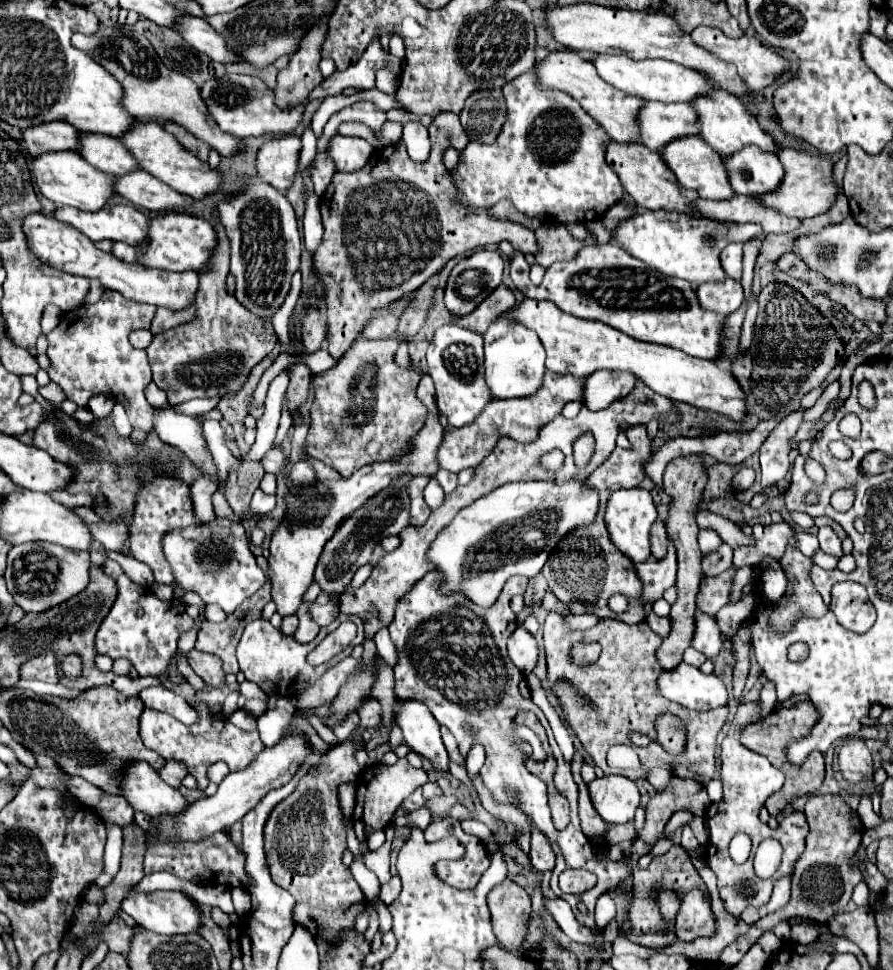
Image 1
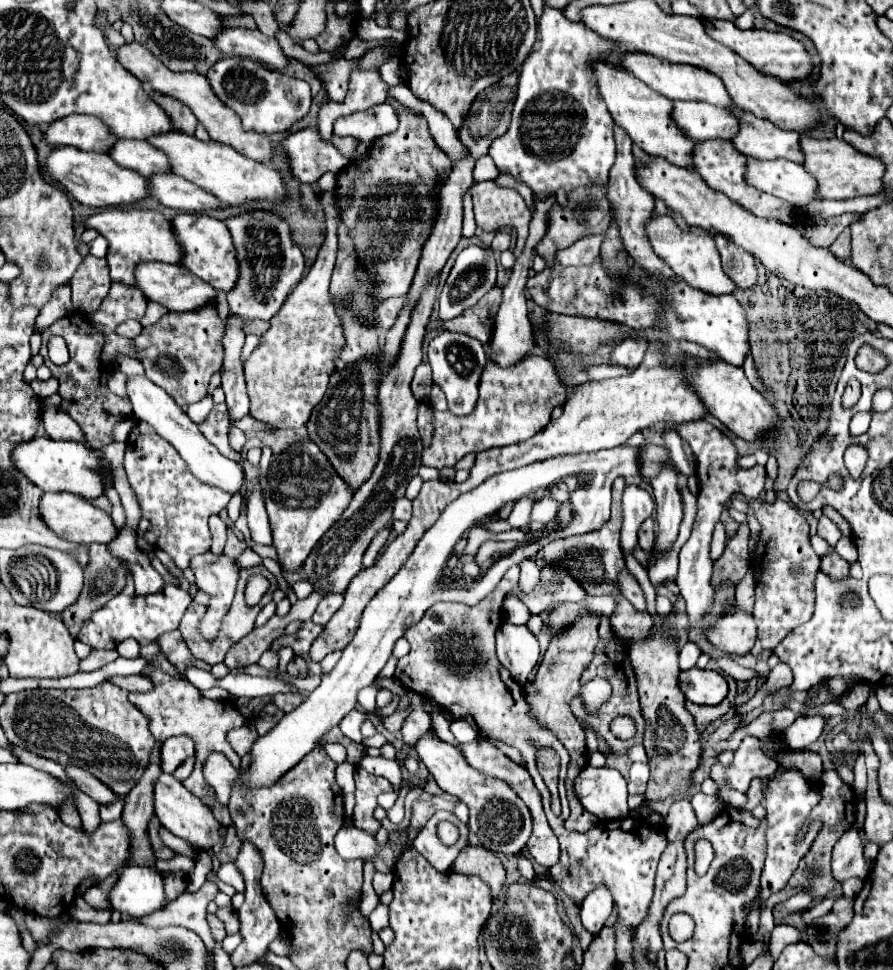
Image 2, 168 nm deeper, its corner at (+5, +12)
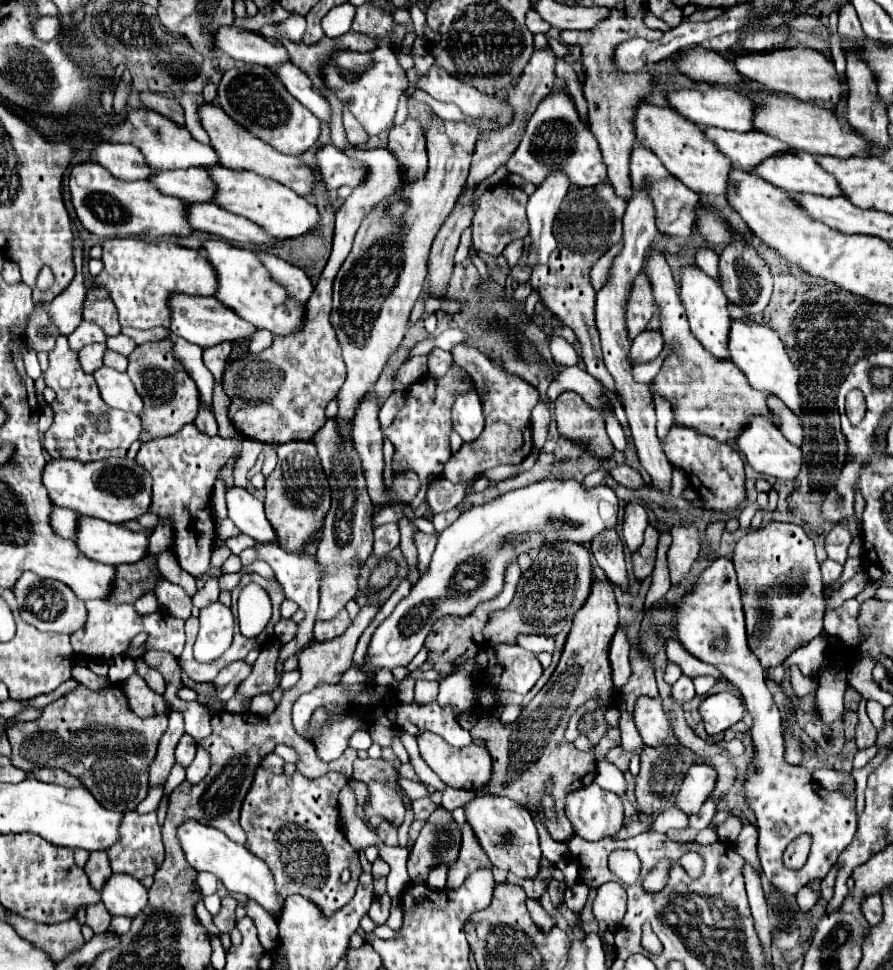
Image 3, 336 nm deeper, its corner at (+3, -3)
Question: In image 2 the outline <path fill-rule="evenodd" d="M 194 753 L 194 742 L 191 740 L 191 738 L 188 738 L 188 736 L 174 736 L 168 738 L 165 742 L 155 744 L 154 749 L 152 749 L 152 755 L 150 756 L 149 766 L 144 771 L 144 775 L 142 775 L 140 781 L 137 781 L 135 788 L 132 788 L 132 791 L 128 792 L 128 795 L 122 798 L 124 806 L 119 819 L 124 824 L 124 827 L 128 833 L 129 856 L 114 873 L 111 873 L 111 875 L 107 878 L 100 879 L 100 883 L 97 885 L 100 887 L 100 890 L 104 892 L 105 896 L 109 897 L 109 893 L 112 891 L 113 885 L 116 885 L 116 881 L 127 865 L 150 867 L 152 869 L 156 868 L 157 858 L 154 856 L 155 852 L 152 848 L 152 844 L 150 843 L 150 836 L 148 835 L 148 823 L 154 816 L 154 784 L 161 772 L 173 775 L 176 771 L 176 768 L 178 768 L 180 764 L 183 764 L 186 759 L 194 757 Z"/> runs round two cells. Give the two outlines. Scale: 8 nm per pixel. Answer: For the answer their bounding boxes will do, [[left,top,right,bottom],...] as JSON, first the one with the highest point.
[[159,736,195,774],[97,743,163,897]]

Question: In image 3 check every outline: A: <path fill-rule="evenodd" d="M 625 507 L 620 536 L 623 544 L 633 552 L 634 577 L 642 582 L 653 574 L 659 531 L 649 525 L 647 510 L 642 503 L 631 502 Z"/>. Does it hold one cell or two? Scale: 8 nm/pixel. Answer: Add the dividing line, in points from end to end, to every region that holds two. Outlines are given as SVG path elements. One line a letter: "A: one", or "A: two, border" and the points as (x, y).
A: two, border (649, 525), (644, 531), (641, 544), (632, 551)

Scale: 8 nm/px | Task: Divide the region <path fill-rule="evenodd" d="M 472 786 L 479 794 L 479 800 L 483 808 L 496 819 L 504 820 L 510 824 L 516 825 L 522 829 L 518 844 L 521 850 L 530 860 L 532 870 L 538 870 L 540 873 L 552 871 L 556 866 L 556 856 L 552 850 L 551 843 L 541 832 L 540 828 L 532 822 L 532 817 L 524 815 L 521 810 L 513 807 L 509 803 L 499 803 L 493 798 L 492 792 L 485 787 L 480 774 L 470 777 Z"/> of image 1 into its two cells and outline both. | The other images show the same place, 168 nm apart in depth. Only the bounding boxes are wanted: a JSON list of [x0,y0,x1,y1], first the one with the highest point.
[[470,774,530,856],[527,815,556,873]]

